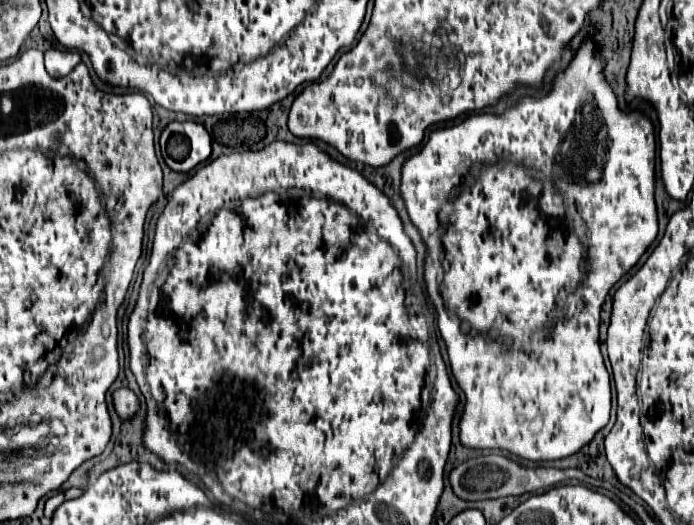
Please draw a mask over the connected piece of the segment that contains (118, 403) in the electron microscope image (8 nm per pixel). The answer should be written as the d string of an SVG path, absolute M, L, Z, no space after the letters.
M120 388L114 392L114 406L116 406L116 412L122 420L130 420L136 416L136 412L140 410L140 402L138 402L138 396L128 390L128 388Z

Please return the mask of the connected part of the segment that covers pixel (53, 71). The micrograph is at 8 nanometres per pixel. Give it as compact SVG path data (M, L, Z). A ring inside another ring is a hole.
M46 50L46 70L52 78L66 76L76 64L80 64L80 54L74 50Z

